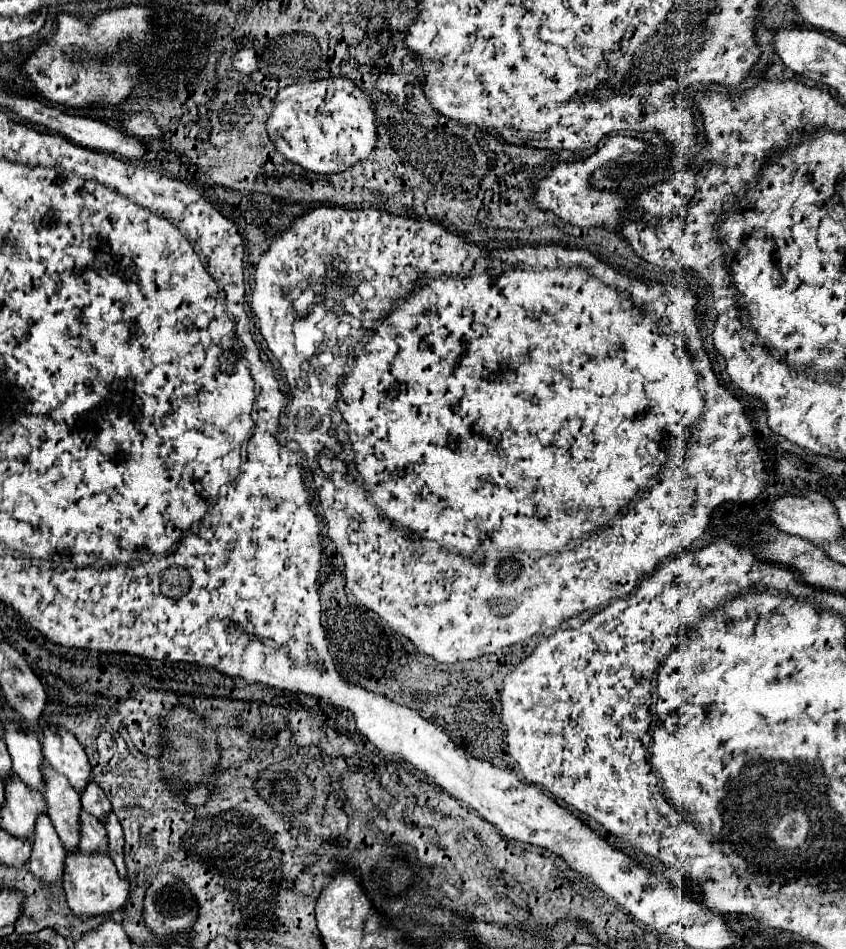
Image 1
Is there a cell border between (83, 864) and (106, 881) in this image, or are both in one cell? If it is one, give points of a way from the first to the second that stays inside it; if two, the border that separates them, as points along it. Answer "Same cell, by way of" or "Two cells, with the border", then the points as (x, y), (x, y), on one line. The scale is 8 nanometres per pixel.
Same cell, by way of (88, 882)

